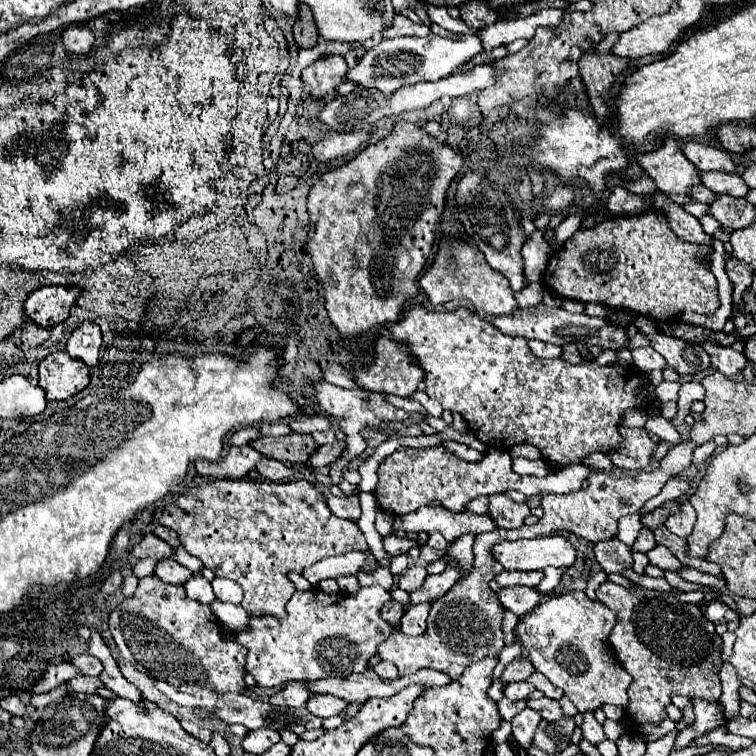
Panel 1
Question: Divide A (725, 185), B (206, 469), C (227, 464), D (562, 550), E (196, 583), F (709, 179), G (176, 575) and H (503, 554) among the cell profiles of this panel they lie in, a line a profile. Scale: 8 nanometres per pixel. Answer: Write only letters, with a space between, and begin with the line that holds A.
A F
B C
D H
E
G

